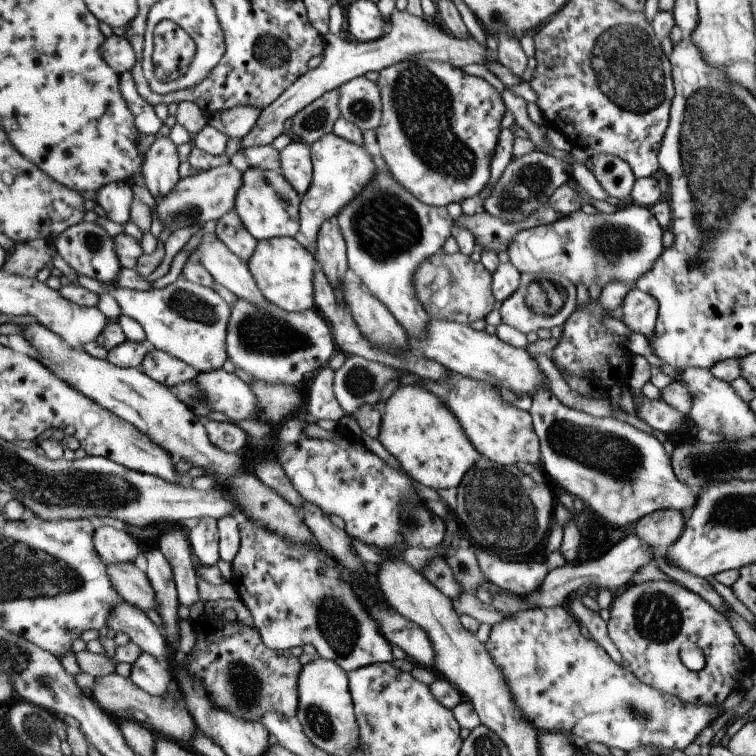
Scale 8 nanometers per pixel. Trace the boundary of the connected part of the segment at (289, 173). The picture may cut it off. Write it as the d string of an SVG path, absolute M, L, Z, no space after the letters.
M295 139L293 143L281 151L283 176L291 182L291 186L301 194L301 197L311 188L314 179L314 161L312 147Z

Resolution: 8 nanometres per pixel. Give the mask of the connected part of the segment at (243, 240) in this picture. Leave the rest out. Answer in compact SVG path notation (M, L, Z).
M235 209L216 222L215 234L229 247L231 252L247 263L255 254L259 244L259 241L247 230L241 216Z

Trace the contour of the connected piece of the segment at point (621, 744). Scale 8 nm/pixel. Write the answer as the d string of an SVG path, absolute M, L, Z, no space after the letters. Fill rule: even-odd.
M566 605L523 610L492 626L486 642L487 650L501 668L517 706L523 710L523 716L533 723L535 730L540 733L569 732L586 742L600 742L607 747L620 748L625 753L647 746L682 751L695 740L699 730L718 716L720 704L691 704L643 684L632 670L619 666L603 645L595 639L587 640L579 628L581 624Z

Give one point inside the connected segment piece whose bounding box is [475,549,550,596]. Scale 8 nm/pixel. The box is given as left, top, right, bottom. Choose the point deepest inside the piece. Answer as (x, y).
(520, 577)

